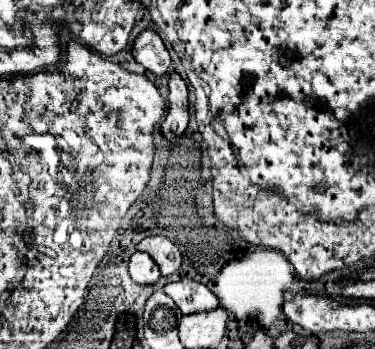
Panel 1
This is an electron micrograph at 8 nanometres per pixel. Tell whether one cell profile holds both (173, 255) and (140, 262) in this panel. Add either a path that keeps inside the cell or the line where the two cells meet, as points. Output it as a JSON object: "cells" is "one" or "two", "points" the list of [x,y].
{"cells":"two","points":[[136,250],[150,255],[154,264],[158,265],[162,276]]}

